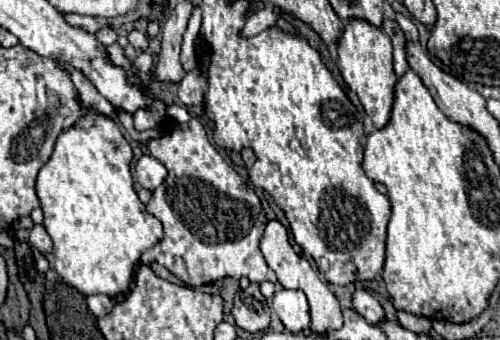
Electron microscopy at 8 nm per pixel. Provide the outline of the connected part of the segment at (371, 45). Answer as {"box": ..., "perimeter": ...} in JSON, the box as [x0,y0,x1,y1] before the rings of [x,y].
{"box":[336,18,398,128],"perimeter":[[[350,18],[344,24],[342,34],[338,36],[336,42],[338,48],[338,70],[348,84],[352,92],[360,98],[366,114],[372,118],[376,128],[386,126],[390,120],[390,110],[392,110],[392,100],[394,100],[394,84],[398,76],[392,70],[392,42],[390,38],[376,26],[372,26],[366,20]]]}

